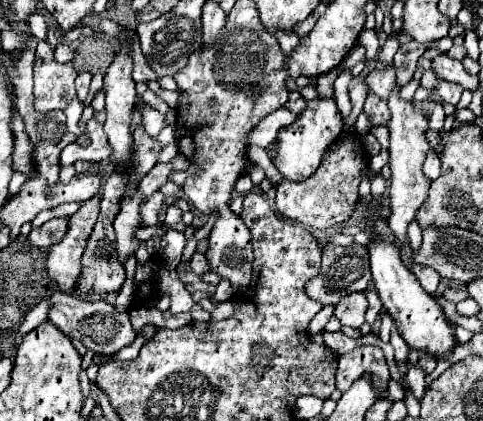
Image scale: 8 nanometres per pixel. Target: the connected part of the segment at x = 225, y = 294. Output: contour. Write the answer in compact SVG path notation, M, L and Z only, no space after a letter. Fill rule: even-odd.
M221 278L219 284L216 286L216 291L212 298L215 301L223 302L232 299L234 296L234 291L228 280Z

